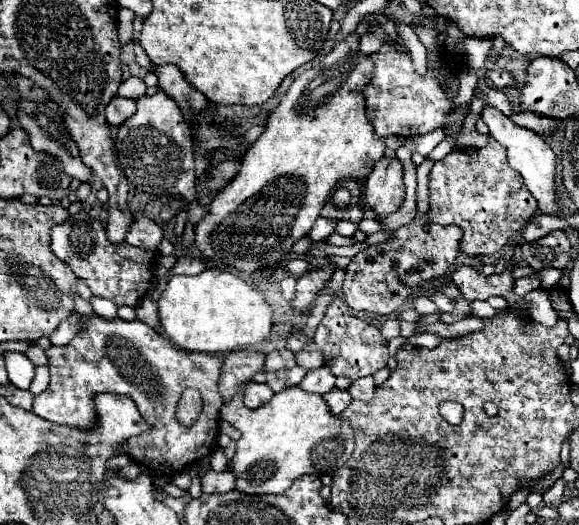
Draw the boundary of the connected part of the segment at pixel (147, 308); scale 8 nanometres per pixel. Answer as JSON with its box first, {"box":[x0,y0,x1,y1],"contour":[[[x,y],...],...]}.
{"box":[137,299,159,327],"contour":[[[143,299],[137,307],[137,319],[151,325],[151,327],[159,327],[159,321],[157,321],[157,303],[155,301],[149,301],[149,299]]]}

